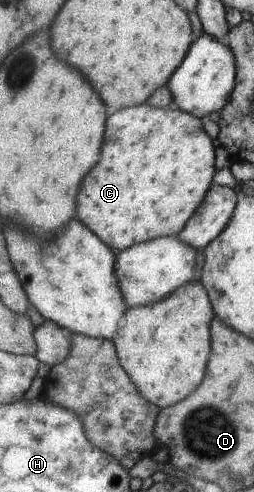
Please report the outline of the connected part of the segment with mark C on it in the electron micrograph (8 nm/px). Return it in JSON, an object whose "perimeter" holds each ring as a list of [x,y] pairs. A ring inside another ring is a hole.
{"perimeter":[[[135,105],[115,111],[105,121],[99,161],[81,179],[75,201],[77,219],[113,251],[161,237],[165,233],[167,236],[175,236],[211,187],[211,178],[217,171],[213,162],[215,145],[215,141],[203,130],[199,118],[174,106],[154,108],[149,105]]]}

